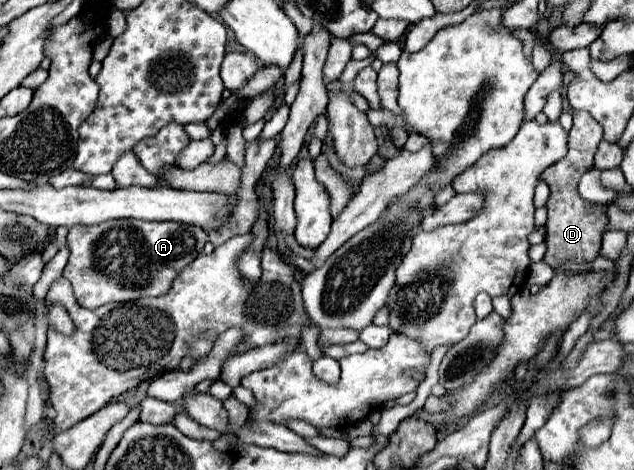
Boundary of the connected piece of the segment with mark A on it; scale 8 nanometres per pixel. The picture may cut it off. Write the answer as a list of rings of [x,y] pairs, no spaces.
[[[109,219],[99,225],[77,225],[69,229],[71,249],[63,277],[71,281],[75,299],[87,309],[111,301],[137,301],[141,297],[165,295],[175,279],[205,247],[207,233],[185,223],[151,223],[139,219]]]

